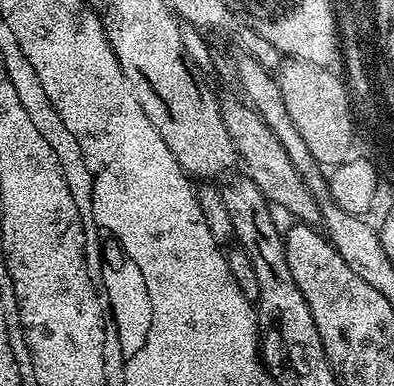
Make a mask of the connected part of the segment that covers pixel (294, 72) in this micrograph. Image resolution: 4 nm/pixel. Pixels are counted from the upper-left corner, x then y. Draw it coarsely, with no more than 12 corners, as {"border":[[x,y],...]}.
{"border":[[286,59],[276,80],[312,159],[351,156],[344,82]]}

